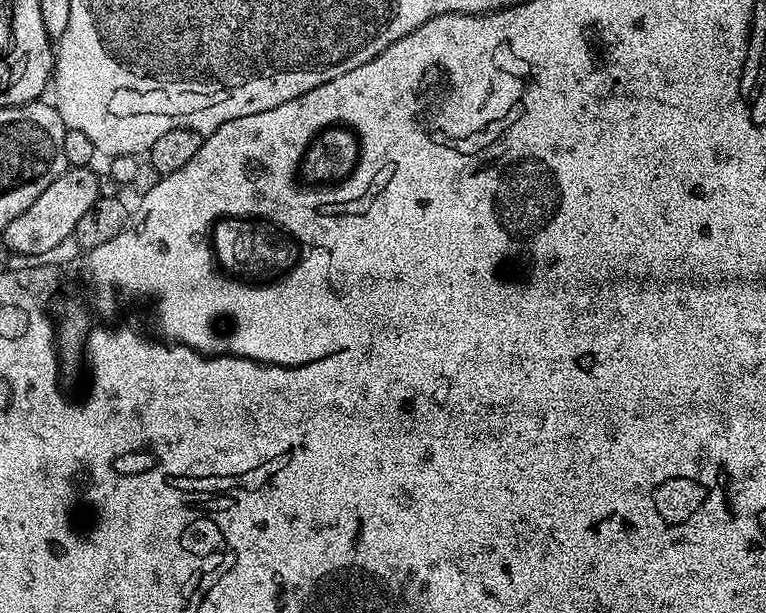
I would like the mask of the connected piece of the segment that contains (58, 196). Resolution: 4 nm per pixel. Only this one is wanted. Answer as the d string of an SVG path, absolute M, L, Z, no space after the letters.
M69 167L57 180L50 182L50 186L46 186L46 190L38 194L36 201L26 206L26 210L22 210L22 214L18 214L18 218L14 218L10 226L6 226L2 233L3 247L17 256L39 257L46 254L46 250L58 246L58 242L75 236L79 220L101 196L98 175L92 171L91 167Z

